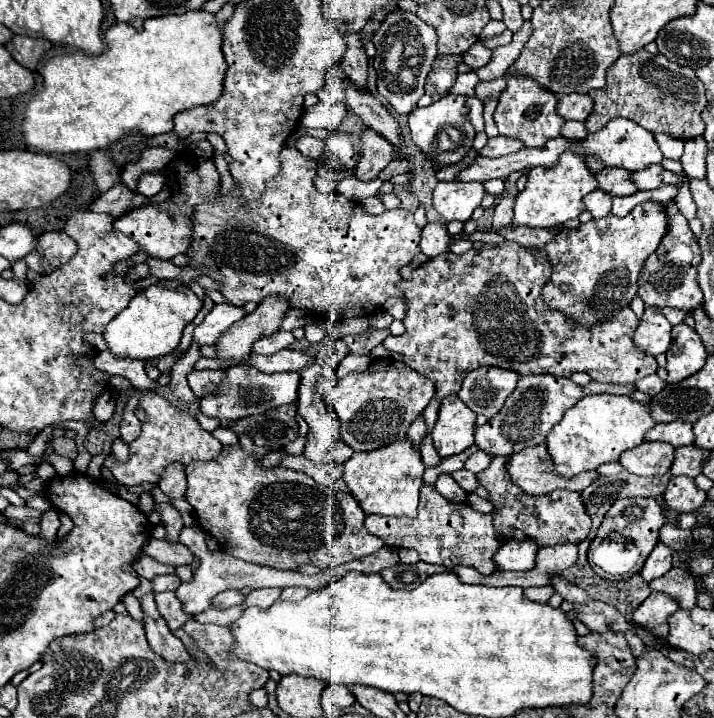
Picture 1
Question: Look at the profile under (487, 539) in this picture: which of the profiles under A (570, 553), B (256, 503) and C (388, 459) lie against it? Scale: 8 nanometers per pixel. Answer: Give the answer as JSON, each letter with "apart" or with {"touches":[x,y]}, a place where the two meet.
{"A":{"touches":[475,569]},"B":{"touches":[372,533]},"C":{"touches":[401,516]}}

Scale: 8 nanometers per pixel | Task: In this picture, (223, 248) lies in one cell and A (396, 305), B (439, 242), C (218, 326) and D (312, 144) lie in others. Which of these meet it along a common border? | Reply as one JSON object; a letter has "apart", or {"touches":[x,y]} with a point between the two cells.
{"A":{"touches":[391,297]},"B":{"touches":[420,238]},"C":{"touches":[234,305]},"D":{"touches":[303,154]}}

